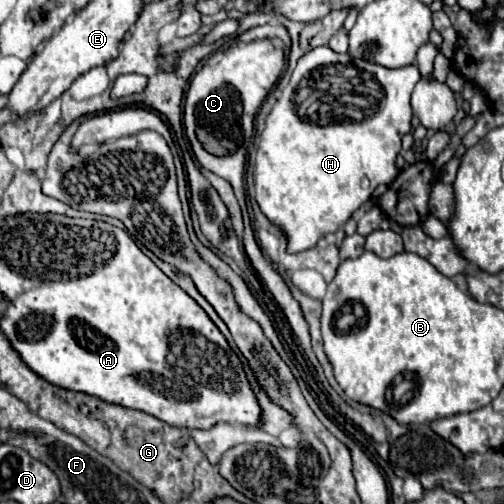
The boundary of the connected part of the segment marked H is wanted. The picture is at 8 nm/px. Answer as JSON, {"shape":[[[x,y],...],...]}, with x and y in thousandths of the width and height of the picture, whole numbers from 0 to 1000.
{"shape":[[[631,91],[631,95],[619,95],[615,103],[607,103],[583,143],[579,143],[579,155],[571,163],[571,171],[563,175],[556,198],[548,202],[548,210],[540,214],[536,230],[528,234],[528,254],[516,270],[516,290],[512,290],[512,306],[508,306],[508,337],[504,337],[504,365],[508,365],[508,401],[520,417],[520,425],[544,444],[552,448],[563,464],[567,464],[567,476],[571,476],[571,488],[567,488],[567,500],[571,504],[583,504],[583,500],[599,500],[599,496],[611,496],[611,492],[623,492],[627,480],[655,464],[655,460],[667,460],[694,429],[702,417],[710,417],[722,401],[734,397],[738,381],[746,369],[754,365],[778,365],[782,353],[790,349],[790,333],[786,333],[786,310],[798,294],[798,270],[813,258],[813,238],[817,238],[817,214],[813,214],[813,187],[825,171],[825,163],[833,159],[833,143],[825,131],[810,131],[810,135],[790,135],[790,139],[774,139],[774,135],[754,135],[750,127],[738,127],[738,123],[726,123],[726,119],[702,119],[694,107],[671,107],[663,99],[655,99],[651,91]]]}

